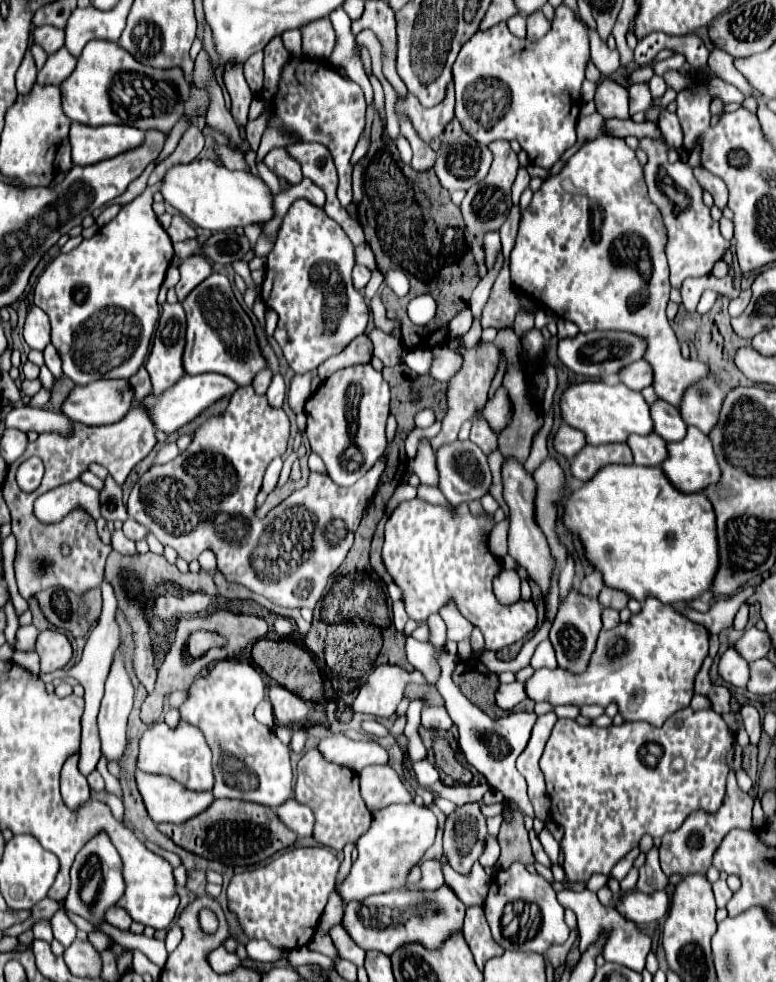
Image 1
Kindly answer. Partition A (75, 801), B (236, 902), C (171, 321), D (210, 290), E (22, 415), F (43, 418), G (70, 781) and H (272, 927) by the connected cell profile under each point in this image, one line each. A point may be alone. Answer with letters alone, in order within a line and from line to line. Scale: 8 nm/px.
A G
B H
C
D
E F

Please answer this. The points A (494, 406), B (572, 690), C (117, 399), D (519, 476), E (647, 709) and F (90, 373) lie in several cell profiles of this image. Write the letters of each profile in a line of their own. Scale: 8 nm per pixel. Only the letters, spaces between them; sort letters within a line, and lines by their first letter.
A
B E
C
D
F

